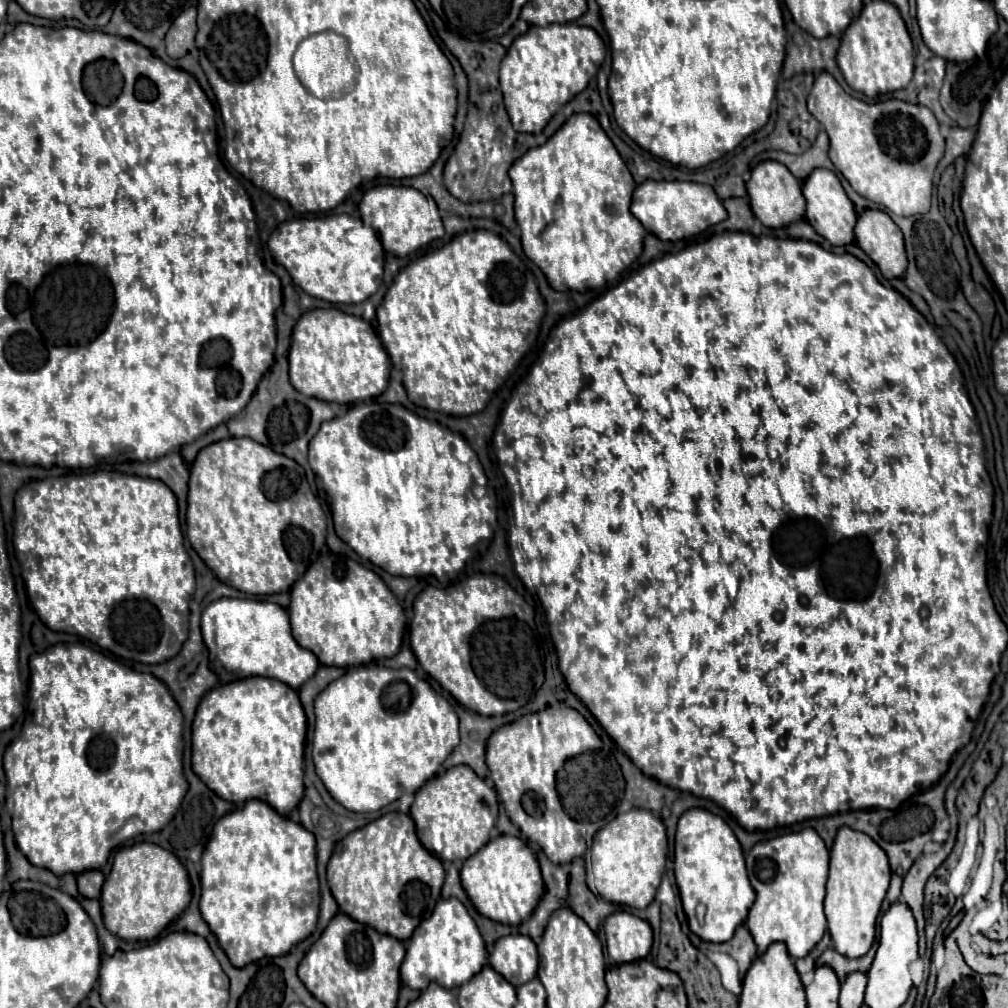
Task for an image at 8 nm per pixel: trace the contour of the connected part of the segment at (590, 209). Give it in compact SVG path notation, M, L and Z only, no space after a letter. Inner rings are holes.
M575 113L569 121L541 147L529 149L509 169L515 195L515 219L521 229L523 253L545 273L555 291L585 293L597 289L621 275L643 251L643 225L631 215L633 177L621 155L589 113Z

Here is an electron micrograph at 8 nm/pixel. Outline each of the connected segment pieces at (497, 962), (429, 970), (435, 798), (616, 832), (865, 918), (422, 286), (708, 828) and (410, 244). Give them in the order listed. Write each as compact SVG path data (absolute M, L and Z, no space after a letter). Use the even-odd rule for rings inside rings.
M525 935L501 937L489 955L489 965L497 969L497 973L501 973L513 987L519 987L531 981L537 973L537 947Z
M455 897L441 899L435 905L433 915L423 921L413 937L407 941L407 955L401 965L401 981L411 989L425 989L431 981L437 985L445 985L445 989L455 989L465 981L471 981L487 965L487 949L483 937L463 907L463 903Z
M467 765L447 769L443 775L429 779L411 805L411 819L417 827L421 845L443 861L465 861L489 841L489 833L497 821L497 793L475 775Z
M633 809L619 813L595 833L590 853L595 886L589 888L595 895L635 909L645 909L655 899L667 863L667 835L661 819L651 811Z
M841 827L831 849L825 917L835 949L845 953L845 957L857 959L871 949L875 941L875 923L889 889L889 879L891 869L885 851L869 835Z
M477 229L477 231L469 231L469 233L461 233L457 237L453 237L447 245L443 245L441 249L429 253L429 255L423 255L419 257L417 261L409 263L395 279L393 279L393 285L389 287L389 291L385 293L385 299L383 303L377 307L377 331L379 331L379 337L383 341L383 347L387 349L389 357L391 357L391 363L395 369L403 371L403 385L407 389L407 395L409 399L415 403L415 405L421 405L425 409L431 409L431 411L439 411L439 413L447 413L447 415L473 415L477 411L483 411L487 401L489 401L489 395L505 381L505 377L515 369L515 365L519 363L519 359L527 353L527 349L533 345L533 341L537 339L537 333L535 329L539 329L535 323L541 323L545 315L545 301L535 285L535 279L533 275L527 271L527 267L523 265L523 261L511 251L511 247L507 245L505 239L501 239L499 235L491 233L491 231L483 231L483 229Z
M689 809L681 815L675 835L675 879L683 901L683 909L689 917L689 929L703 941L721 943L733 937L737 925L743 925L747 913L755 901L755 891L749 883L745 859L737 837L731 827L705 809ZM703 903L707 907L703 925L695 919L695 907Z
M383 185L369 189L359 203L359 215L361 221L377 233L383 249L397 257L407 257L411 251L441 239L445 234L442 220L435 215L435 209L431 209L429 199L413 187Z

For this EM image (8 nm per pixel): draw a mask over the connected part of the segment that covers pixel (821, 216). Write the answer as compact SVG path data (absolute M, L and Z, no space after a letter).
M815 169L809 175L809 179L805 179L805 183L803 183L803 195L807 199L805 219L821 237L825 237L831 245L849 245L849 243L855 241L853 229L855 229L855 223L857 223L857 213L855 213L851 199L847 197L839 177L833 171Z

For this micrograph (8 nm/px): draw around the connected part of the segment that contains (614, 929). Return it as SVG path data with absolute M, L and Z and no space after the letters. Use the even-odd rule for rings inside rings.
M613 913L605 919L607 953L615 963L645 959L653 945L651 925L631 913Z

